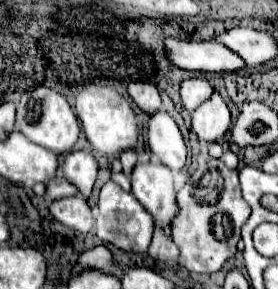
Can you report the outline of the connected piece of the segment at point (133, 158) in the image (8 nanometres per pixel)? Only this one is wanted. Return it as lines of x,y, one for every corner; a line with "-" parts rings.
129,149
129,151
123,151
121,157
119,157
119,161
121,161
121,165
123,165
123,173
129,175
131,169
135,167
135,163
137,163
137,153
131,151
131,149

